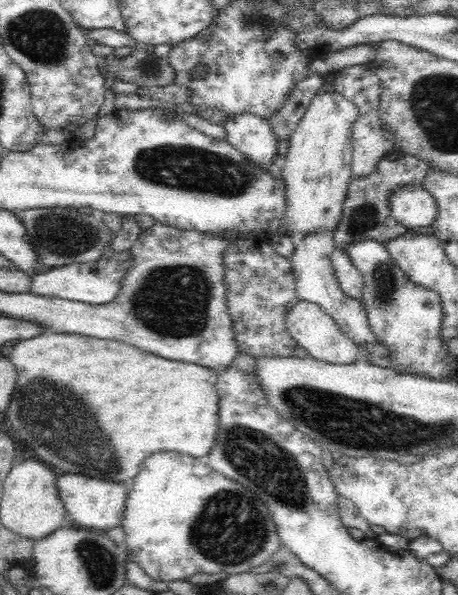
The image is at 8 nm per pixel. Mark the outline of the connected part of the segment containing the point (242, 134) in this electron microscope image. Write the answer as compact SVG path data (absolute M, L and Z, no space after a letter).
M241 114L224 124L226 141L251 163L251 166L267 171L275 162L279 140L267 121L253 114Z

